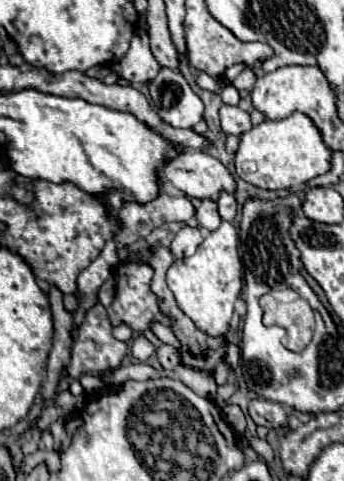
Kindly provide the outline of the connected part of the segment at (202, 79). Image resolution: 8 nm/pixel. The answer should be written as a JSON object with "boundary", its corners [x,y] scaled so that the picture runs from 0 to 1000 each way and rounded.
{"boundary":[[[576,148],[570,158],[573,177],[596,187],[608,187],[625,195],[642,195],[648,181],[640,170],[616,160],[605,160],[599,152]]]}

